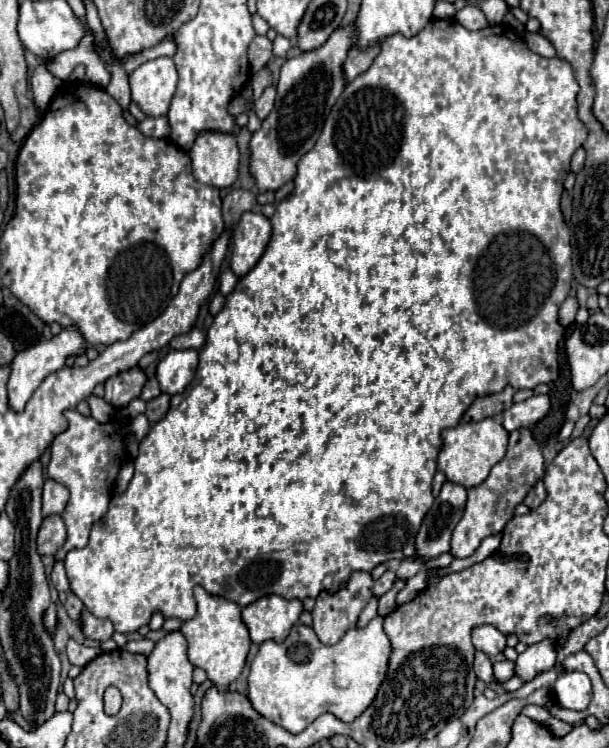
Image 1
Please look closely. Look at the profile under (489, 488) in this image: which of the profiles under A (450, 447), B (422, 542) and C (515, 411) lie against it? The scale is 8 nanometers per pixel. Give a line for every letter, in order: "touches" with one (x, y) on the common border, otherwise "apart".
A: touches (493, 465)
B: touches (459, 521)
C: touches (519, 428)

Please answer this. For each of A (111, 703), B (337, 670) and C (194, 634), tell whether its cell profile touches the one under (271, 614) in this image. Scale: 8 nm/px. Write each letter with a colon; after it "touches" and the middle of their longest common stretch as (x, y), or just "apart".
A: apart
B: touches (278, 640)
C: touches (245, 626)

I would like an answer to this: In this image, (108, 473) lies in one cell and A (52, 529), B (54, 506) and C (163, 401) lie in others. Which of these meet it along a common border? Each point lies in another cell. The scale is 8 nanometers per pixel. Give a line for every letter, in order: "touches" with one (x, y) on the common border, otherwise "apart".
A: touches (66, 533)
B: touches (67, 490)
C: touches (147, 418)

